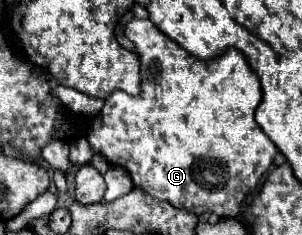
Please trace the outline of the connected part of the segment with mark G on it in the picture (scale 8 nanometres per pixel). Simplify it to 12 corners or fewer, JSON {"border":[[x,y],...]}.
{"border":[[138,18],[138,96],[90,146],[196,216],[242,218],[278,154],[244,54]]}

